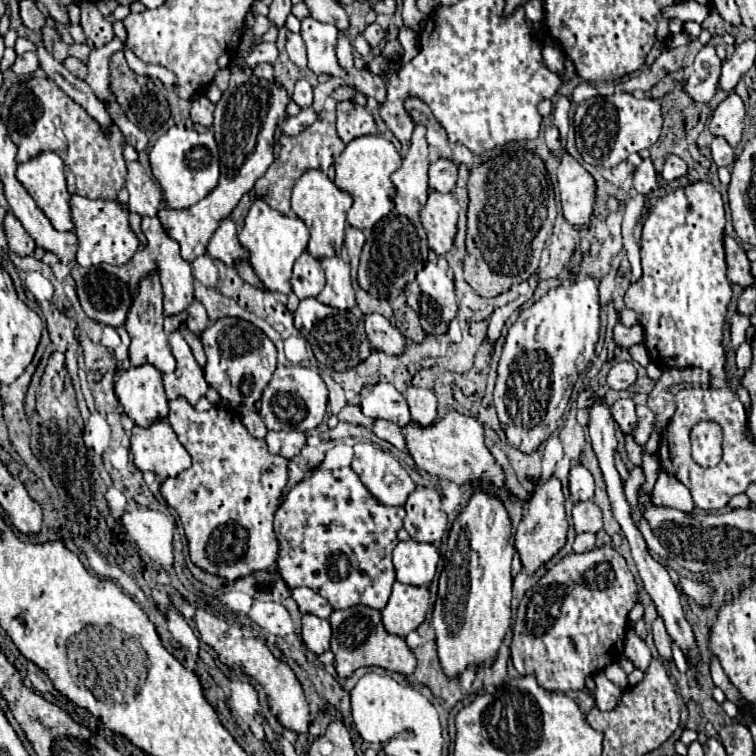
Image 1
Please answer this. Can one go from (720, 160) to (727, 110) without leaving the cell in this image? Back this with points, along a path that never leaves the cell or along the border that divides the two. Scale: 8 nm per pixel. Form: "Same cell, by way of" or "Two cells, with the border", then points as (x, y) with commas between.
Two cells, with the border (714, 137), (722, 136), (723, 138), (725, 138), (725, 140), (727, 140), (727, 142), (729, 142), (729, 144), (734, 149)

